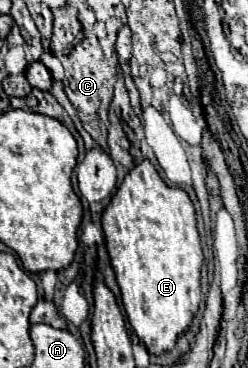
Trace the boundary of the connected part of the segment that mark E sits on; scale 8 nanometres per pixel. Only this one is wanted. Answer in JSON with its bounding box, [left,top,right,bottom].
[101,158,203,352]

